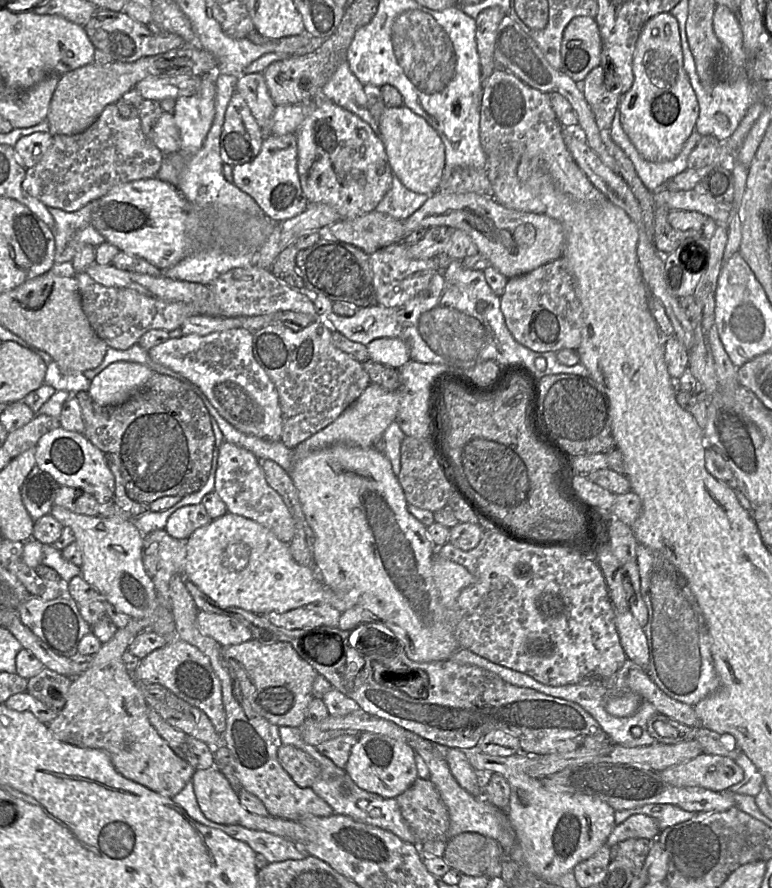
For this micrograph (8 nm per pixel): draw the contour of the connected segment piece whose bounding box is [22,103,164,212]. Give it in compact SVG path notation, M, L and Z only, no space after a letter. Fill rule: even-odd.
M113 103L85 131L52 136L40 161L26 169L22 189L46 207L74 212L119 184L155 178L163 160L164 154L143 133L140 118L122 117Z

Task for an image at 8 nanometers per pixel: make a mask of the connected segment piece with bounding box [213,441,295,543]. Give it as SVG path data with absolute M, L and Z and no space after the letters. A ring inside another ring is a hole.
M224 441L219 449L214 479L214 491L225 503L228 513L253 520L270 531L285 543L290 543L295 533L295 522L282 497L269 486L257 457L250 451Z

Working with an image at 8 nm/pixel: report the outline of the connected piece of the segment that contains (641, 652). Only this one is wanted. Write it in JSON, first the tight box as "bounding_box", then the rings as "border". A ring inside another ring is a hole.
{"bounding_box":[615,611,649,670],"border":[[[629,611],[616,613],[615,626],[627,660],[647,670],[649,649],[643,627]]]}

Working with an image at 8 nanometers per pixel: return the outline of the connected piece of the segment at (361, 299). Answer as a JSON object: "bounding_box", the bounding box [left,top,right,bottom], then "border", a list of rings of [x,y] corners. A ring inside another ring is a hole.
{"bounding_box":[296,237,378,308],"border":[[[320,237],[313,246],[301,250],[297,254],[296,267],[304,284],[304,287],[300,289],[302,293],[310,294],[311,296],[322,295],[332,302],[346,302],[357,308],[378,305],[372,284],[369,255],[354,245],[339,240],[325,240]]]}

